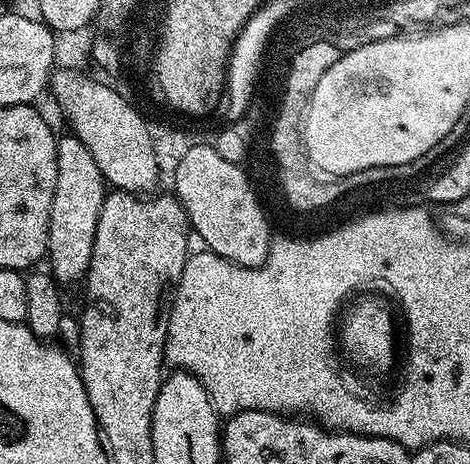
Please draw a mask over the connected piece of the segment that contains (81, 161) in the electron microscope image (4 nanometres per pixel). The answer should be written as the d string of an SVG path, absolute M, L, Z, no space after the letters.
M67 135L58 137L58 166L56 167L56 191L52 195L50 222L48 223L49 272L54 274L55 281L81 282L90 269L92 247L96 239L96 223L100 219L102 204L108 192L108 184L92 152L80 138Z

